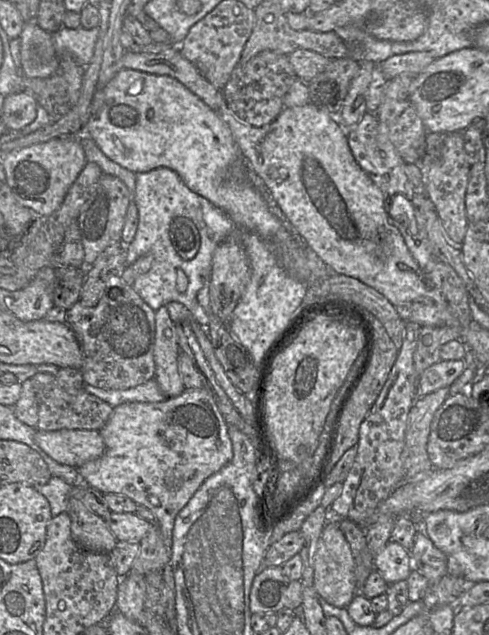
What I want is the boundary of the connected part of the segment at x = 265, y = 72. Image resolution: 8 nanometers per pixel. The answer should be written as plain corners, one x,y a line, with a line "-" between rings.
262,51
245,64
238,64
222,90
229,108
243,122
262,127
274,121
285,108
284,96
298,78
288,55

